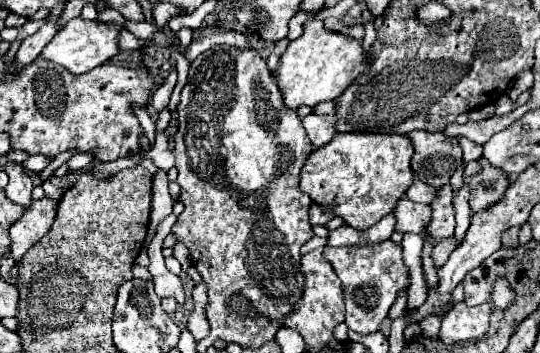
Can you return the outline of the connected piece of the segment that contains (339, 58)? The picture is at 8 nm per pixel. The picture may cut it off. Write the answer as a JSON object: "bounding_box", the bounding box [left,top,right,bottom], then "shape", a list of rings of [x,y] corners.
{"bounding_box":[276,18,376,114],"shape":[[[312,18],[304,24],[302,36],[290,42],[288,50],[280,58],[280,68],[276,72],[276,84],[282,90],[286,106],[312,108],[322,102],[318,108],[312,108],[312,114],[334,114],[334,102],[326,100],[336,100],[338,94],[342,94],[342,90],[350,86],[350,82],[354,82],[362,72],[368,70],[370,54],[367,53],[376,40],[376,32],[373,21],[363,25],[365,37],[362,41],[328,30],[324,22],[318,18]]]}

